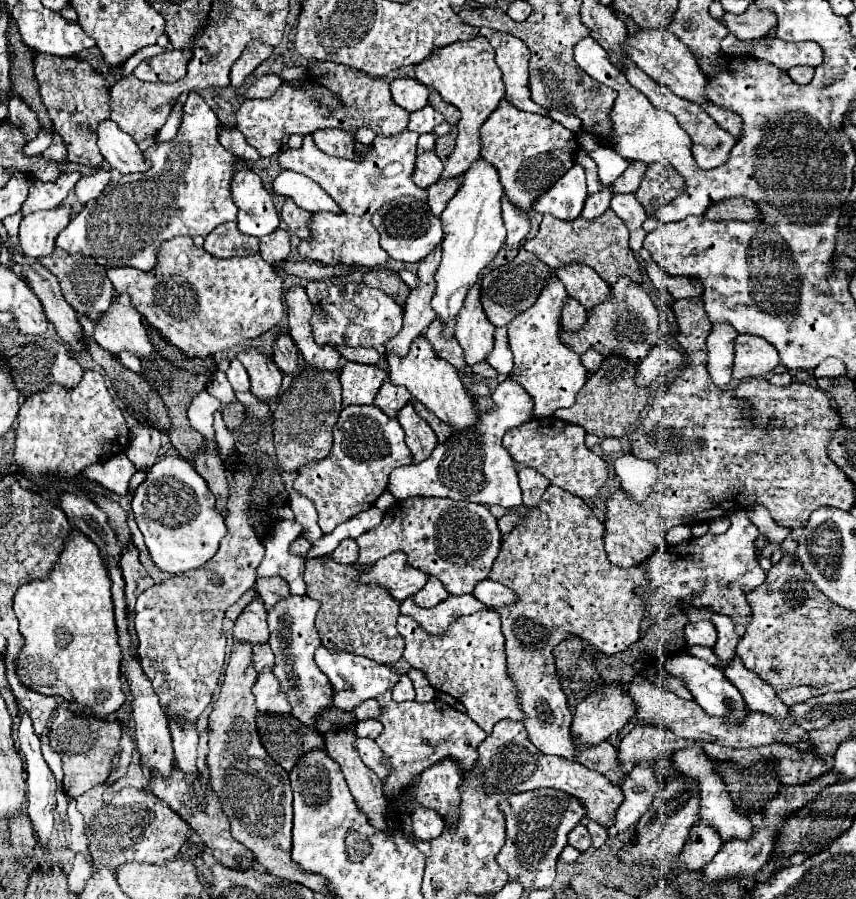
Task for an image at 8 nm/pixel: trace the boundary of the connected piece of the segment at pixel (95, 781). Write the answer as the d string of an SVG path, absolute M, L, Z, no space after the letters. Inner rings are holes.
M64 708L54 712L54 718L50 722L50 746L54 752L62 756L64 764L64 790L70 798L76 798L90 790L92 786L104 784L110 770L108 764L114 760L114 754L118 750L121 740L121 727L119 722L102 721L92 716L76 716Z

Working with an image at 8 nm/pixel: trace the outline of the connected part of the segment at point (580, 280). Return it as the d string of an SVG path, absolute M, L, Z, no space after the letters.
M570 264L562 270L556 270L556 276L562 280L568 294L576 298L586 310L610 300L610 284L602 280L590 266Z

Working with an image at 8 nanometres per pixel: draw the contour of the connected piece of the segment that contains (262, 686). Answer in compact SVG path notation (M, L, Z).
M270 668L258 674L258 680L252 688L252 694L256 698L256 708L260 714L288 714L290 704L286 696L280 692L280 684Z

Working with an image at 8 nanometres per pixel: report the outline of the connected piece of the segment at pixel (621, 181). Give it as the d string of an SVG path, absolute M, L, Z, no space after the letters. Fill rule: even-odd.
M632 162L626 172L614 182L614 190L616 192L636 192L644 174L648 170L648 164L642 164L642 162Z

